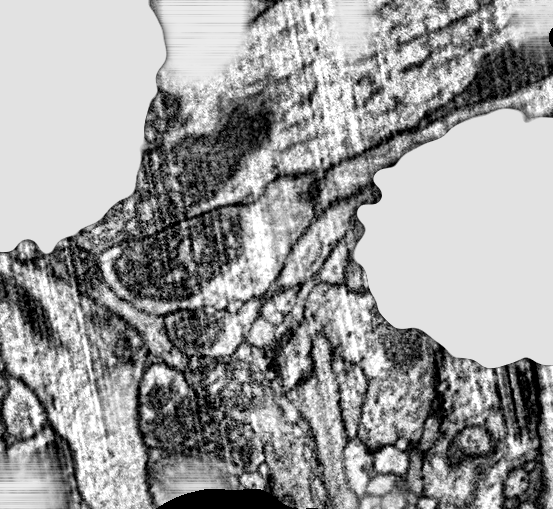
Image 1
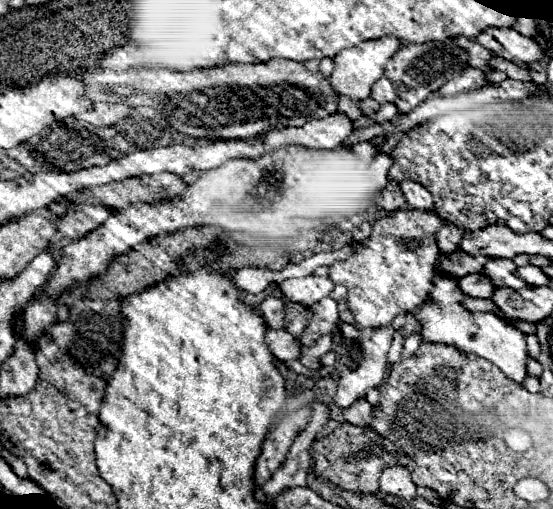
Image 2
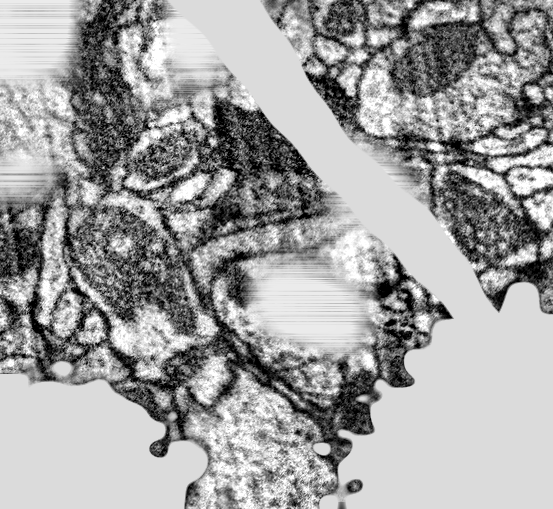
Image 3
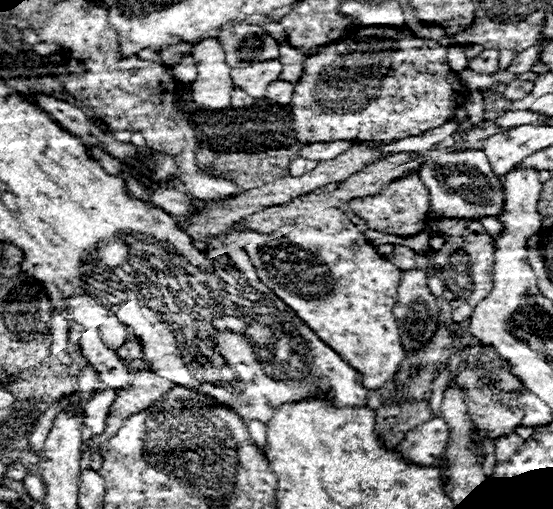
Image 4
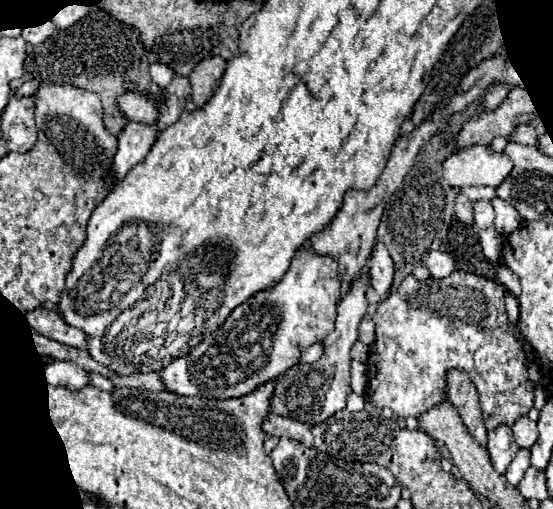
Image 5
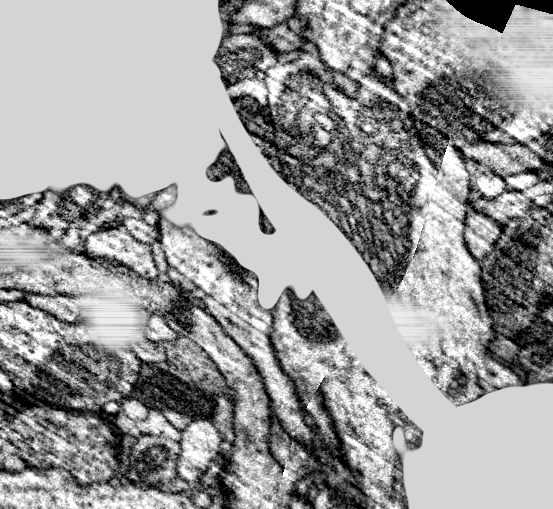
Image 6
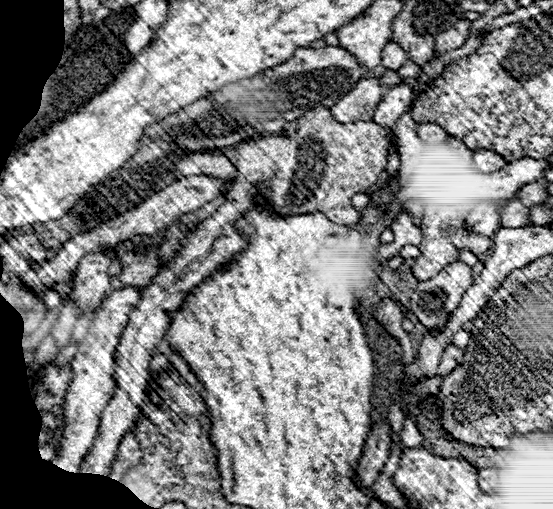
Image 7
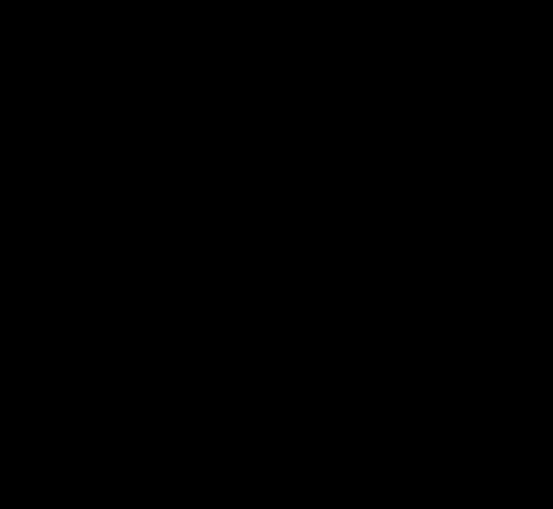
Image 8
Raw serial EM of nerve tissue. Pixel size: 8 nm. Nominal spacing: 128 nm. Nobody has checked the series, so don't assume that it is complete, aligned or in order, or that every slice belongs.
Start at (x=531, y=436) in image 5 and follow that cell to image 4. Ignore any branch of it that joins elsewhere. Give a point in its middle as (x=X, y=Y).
(x=458, y=61)

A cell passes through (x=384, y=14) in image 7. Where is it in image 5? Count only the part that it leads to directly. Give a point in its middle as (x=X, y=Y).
(x=477, y=166)

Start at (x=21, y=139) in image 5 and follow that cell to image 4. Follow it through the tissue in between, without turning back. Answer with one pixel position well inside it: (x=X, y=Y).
(x=91, y=488)

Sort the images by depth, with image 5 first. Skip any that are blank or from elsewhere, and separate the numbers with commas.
5, 1, 6, 4, 3, 2, 7

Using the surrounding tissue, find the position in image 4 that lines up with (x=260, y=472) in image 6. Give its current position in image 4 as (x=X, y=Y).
(x=141, y=93)

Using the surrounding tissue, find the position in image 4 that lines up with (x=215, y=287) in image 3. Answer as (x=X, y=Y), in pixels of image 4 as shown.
(x=257, y=261)

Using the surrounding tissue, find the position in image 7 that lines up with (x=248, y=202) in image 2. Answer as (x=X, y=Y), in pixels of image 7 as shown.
(x=291, y=202)

